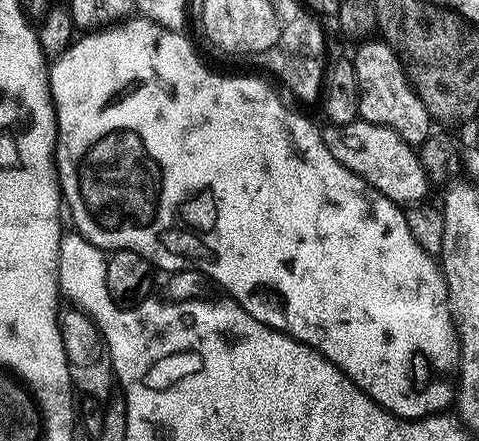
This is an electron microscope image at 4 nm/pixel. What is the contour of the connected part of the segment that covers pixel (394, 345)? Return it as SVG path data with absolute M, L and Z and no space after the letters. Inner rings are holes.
M130 17L130 18L128 18L128 19L126 19L126 20L124 20L124 21L122 21L122 22L119 22L119 23L115 23L115 24L112 24L112 25L110 25L110 26L107 26L107 27L103 27L103 28L100 28L100 29L93 29L93 30L90 30L90 31L89 31L89 32L88 32L88 33L85 33L85 34L82 34L82 35L85 35L85 36L83 36L83 37L82 37L82 39L81 39L81 36L80 36L80 37L77 37L77 38L74 38L74 40L73 40L73 42L72 42L72 43L70 43L70 45L69 45L69 47L68 47L68 49L66 49L66 50L65 50L65 51L64 51L64 52L63 52L63 53L62 53L62 54L61 54L61 55L58 55L58 56L56 56L56 58L54 58L54 59L53 59L53 60L52 60L52 63L51 63L51 66L50 66L50 67L49 67L49 94L50 94L50 96L51 96L51 98L52 98L52 100L53 100L53 108L54 108L54 109L55 109L55 113L56 113L56 114L57 114L57 154L56 154L56 156L55 156L55 162L56 162L56 165L57 165L57 181L58 181L58 183L60 183L60 184L61 184L61 194L62 194L62 196L63 196L63 203L64 203L64 206L65 206L65 207L66 207L66 208L67 208L67 211L68 211L68 214L69 214L69 211L70 211L70 213L71 213L71 214L73 214L73 223L74 223L74 225L75 225L75 226L77 226L77 231L78 231L78 233L79 233L79 234L81 234L81 235L82 235L82 237L83 237L83 238L85 238L85 239L86 239L86 241L87 241L87 242L89 242L89 243L94 243L94 245L95 245L95 246L97 246L97 247L106 247L106 249L107 249L107 250L106 250L106 252L109 252L109 253L112 253L112 252L114 252L114 251L134 251L134 252L135 252L135 253L139 253L139 254L140 254L140 255L142 255L142 256L143 256L143 257L147 257L147 261L148 261L148 262L149 262L149 263L152 263L152 264L153 264L153 266L154 266L154 268L156 268L156 270L157 270L157 271L158 271L158 272L161 272L161 271L165 271L165 272L164 272L164 273L174 273L174 272L176 272L176 271L183 271L183 270L197 270L197 271L201 271L201 272L202 272L202 273L203 273L203 274L205 274L205 275L206 275L206 277L207 277L207 278L209 278L209 280L210 280L210 281L212 281L212 282L213 282L213 283L214 283L214 284L216 284L216 286L217 286L217 283L218 283L218 285L219 285L219 286L221 286L221 287L222 287L222 289L223 289L223 290L225 290L225 291L226 291L226 293L227 293L227 294L229 294L229 295L226 295L226 296L228 296L228 298L229 298L229 299L230 299L230 300L232 300L232 302L234 302L234 303L236 303L236 304L237 304L237 306L238 306L238 307L241 307L241 308L242 308L242 309L244 309L244 310L245 310L245 311L246 311L246 313L248 313L248 314L249 314L249 315L250 315L250 316L251 316L251 317L255 317L255 321L259 321L259 322L260 322L260 323L262 323L262 324L263 324L263 325L267 325L267 326L268 326L268 327L274 327L274 328L275 328L275 330L277 330L277 331L284 331L284 332L285 332L285 334L286 334L286 335L289 335L289 336L290 336L290 337L291 337L291 338L292 338L292 339L298 339L298 341L300 341L300 343L306 343L306 344L307 344L307 345L308 345L308 347L314 347L314 349L316 349L316 350L317 350L317 351L318 351L318 352L319 352L319 353L320 353L320 355L322 355L322 356L323 356L323 357L324 357L324 358L325 358L325 359L326 359L326 360L327 360L327 361L331 361L331 362L332 362L332 363L334 363L334 365L335 365L335 366L336 366L336 367L337 367L337 368L338 368L338 369L340 369L340 371L341 371L341 372L342 372L342 373L343 373L343 374L345 374L345 376L347 376L347 377L348 377L348 379L349 379L349 380L351 380L351 381L352 381L352 383L353 383L353 384L354 384L354 385L356 385L356 386L357 386L357 387L358 387L358 389L359 389L359 390L360 390L360 391L362 391L362 392L363 392L363 393L367 393L367 394L368 394L368 395L370 395L370 397L372 397L372 398L373 398L373 400L374 400L374 401L375 401L375 402L376 402L376 403L378 403L378 404L379 404L379 405L380 405L380 407L382 407L382 408L383 408L383 409L384 409L384 410L385 410L385 411L389 411L389 412L390 412L390 413L392 413L392 415L395 415L395 416L397 416L397 418L398 418L398 419L424 419L424 418L425 418L425 416L427 416L427 415L436 415L436 414L438 414L438 413L441 413L441 412L444 412L444 411L445 411L445 410L446 410L446 408L448 408L448 407L445 407L445 406L447 406L447 405L448 405L448 403L449 403L449 406L450 406L450 404L452 404L452 403L453 403L453 402L454 402L454 399L455 399L455 379L454 379L454 376L453 376L453 374L454 374L454 372L456 372L456 369L457 369L457 364L458 364L458 362L459 362L459 348L458 348L458 346L457 346L457 333L456 333L456 331L454 331L454 330L453 330L453 319L452 319L452 318L451 318L451 316L450 316L450 315L449 315L449 298L448 298L448 297L447 297L447 285L446 285L446 284L445 284L445 279L444 279L444 277L442 277L442 275L441 275L441 268L440 268L440 266L439 266L439 263L438 263L438 260L437 260L437 259L436 259L436 258L434 258L434 256L431 256L431 255L429 255L429 254L428 254L428 253L427 253L427 252L426 252L426 251L425 251L425 250L423 250L423 248L421 248L421 246L420 246L420 245L419 245L419 241L415 241L415 237L411 237L411 229L410 229L410 228L409 228L409 226L408 226L408 225L407 225L407 221L406 221L406 220L405 220L405 211L404 211L404 210L402 210L402 208L401 208L401 207L400 207L400 206L398 206L398 204L396 204L396 203L392 203L392 202L391 202L391 201L390 201L390 200L389 200L389 199L388 199L388 198L387 198L387 197L386 197L386 196L385 196L385 195L384 195L384 194L383 194L383 193L379 193L379 192L378 192L378 191L376 191L376 190L375 190L375 189L374 189L374 188L373 188L373 187L372 187L372 185L371 185L371 184L369 184L369 183L368 183L368 181L366 181L366 179L361 179L361 178L360 178L360 177L359 177L359 176L358 176L358 175L356 175L356 174L355 174L355 173L351 173L351 169L347 169L347 168L346 168L346 167L344 167L344 166L343 166L343 165L339 165L339 161L335 161L335 157L334 157L334 156L333 156L333 155L332 155L332 154L331 154L331 153L330 153L330 151L329 151L329 150L328 150L328 149L327 149L327 145L326 145L326 144L325 144L325 142L324 142L324 141L323 141L323 137L322 137L322 136L321 136L321 127L320 127L320 126L318 126L318 124L316 124L316 125L315 125L315 124L313 124L313 123L312 123L312 121L311 121L311 120L309 120L309 119L308 119L308 117L307 117L307 116L305 116L305 115L300 115L300 113L299 113L299 112L297 112L297 111L292 111L292 109L291 109L291 108L289 108L289 107L288 107L288 105L287 105L287 104L285 104L285 103L284 103L284 101L283 101L283 100L281 100L281 99L280 99L280 97L279 97L279 96L277 96L277 95L276 95L276 93L275 93L275 92L273 92L273 91L272 91L272 89L271 89L271 88L269 88L269 87L268 87L268 85L267 85L267 84L265 84L265 83L264 83L264 81L263 81L263 80L261 80L261 79L252 79L252 77L251 77L251 76L249 76L249 75L216 75L216 73L215 73L215 72L213 72L213 71L208 71L208 69L207 69L207 68L205 68L205 67L204 67L204 65L203 65L203 64L201 64L201 59L200 59L200 57L199 57L199 56L197 56L197 51L196 51L196 49L195 49L195 48L193 48L193 47L192 47L192 45L191 45L191 44L189 44L189 43L188 43L188 41L187 41L187 40L185 40L185 39L184 39L184 38L185 38L185 37L186 37L186 36L185 36L185 35L184 35L184 34L182 34L182 32L179 32L179 31L166 31L166 30L165 30L165 28L163 28L163 27L161 27L161 26L160 26L160 25L158 25L158 23L153 23L153 22L152 22L152 21L150 21L150 19L146 19L146 18L144 18L144 17Z

